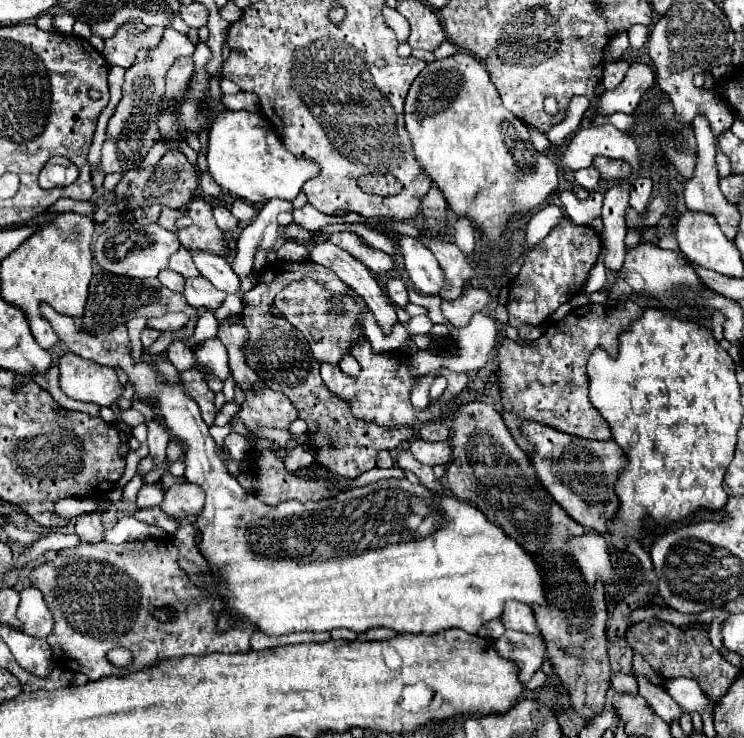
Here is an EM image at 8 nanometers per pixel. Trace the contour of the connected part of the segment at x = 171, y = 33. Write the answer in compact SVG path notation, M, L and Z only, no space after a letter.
M166 28L162 42L158 48L152 48L148 52L148 58L142 62L136 62L132 68L126 70L126 82L124 82L124 96L114 112L114 116L108 122L108 138L102 146L102 158L100 158L100 172L128 172L138 166L138 162L148 154L148 150L158 140L158 112L164 102L164 76L172 62L178 56L192 56L194 44L188 40L186 34L176 32L174 28Z

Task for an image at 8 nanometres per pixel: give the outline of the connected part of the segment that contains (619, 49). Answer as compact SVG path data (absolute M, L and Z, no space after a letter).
M614 32L612 40L608 42L608 48L610 48L612 62L620 60L626 54L626 50L628 50L628 34L626 32Z

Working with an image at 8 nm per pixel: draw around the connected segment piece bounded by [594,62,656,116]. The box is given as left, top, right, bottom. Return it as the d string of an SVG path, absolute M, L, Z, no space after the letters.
M636 62L630 66L626 78L616 90L606 90L600 100L596 102L596 116L598 114L612 114L612 112L624 112L632 114L642 98L642 94L654 84L656 70L654 64Z

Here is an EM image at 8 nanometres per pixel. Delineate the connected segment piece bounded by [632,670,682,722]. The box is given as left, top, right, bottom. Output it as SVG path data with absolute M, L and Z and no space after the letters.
M632 670L632 676L636 678L636 682L638 682L638 694L640 696L646 696L646 700L650 702L650 706L652 706L652 710L662 718L662 720L666 720L666 722L672 722L674 718L680 718L680 708L678 708L678 704L670 698L670 694L662 688L662 686L656 686L656 684L652 684L648 678L644 678L642 674L636 674L634 670Z

